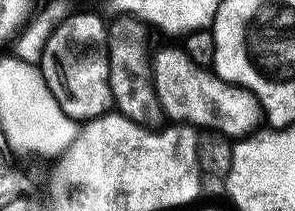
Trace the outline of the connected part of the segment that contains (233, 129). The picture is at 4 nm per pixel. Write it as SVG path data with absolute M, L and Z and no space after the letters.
M177 45L170 46L167 50L155 49L152 65L154 91L167 119L195 128L219 130L231 140L241 140L255 133L263 125L262 104L252 91L224 81L213 69L198 66Z

